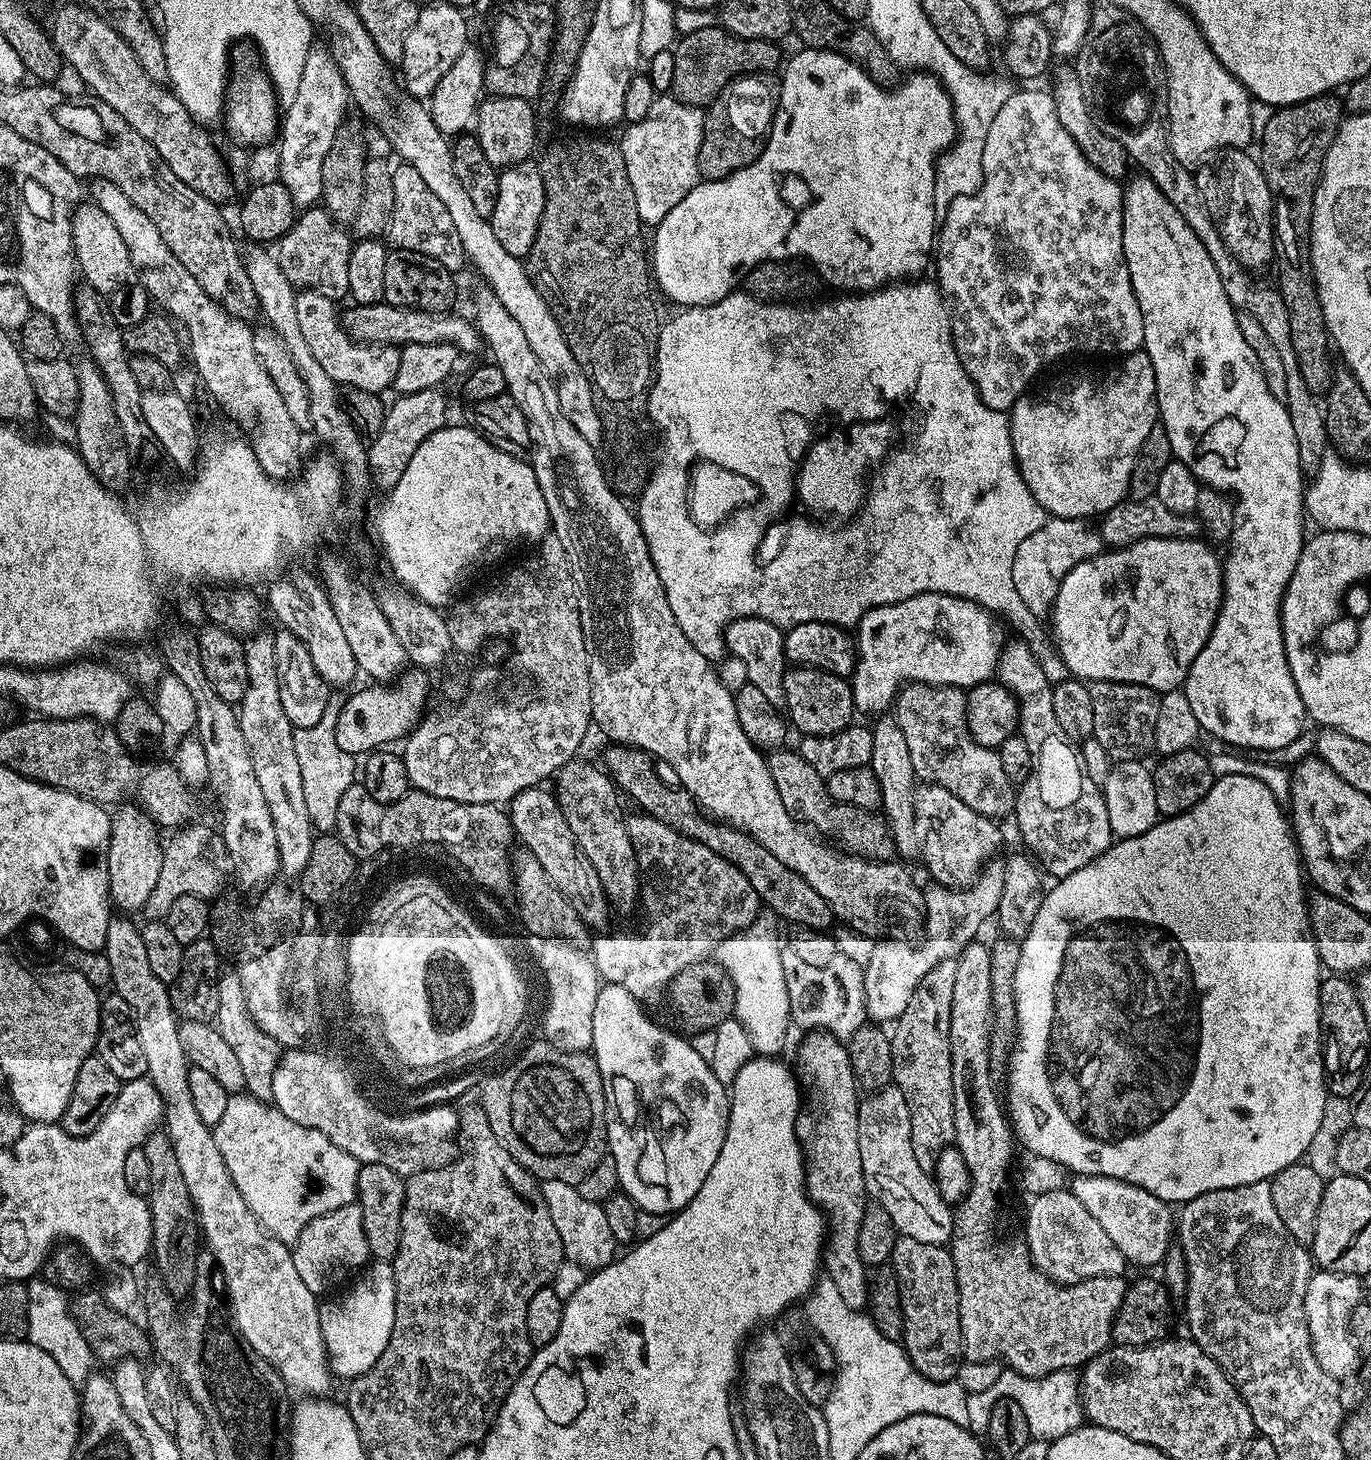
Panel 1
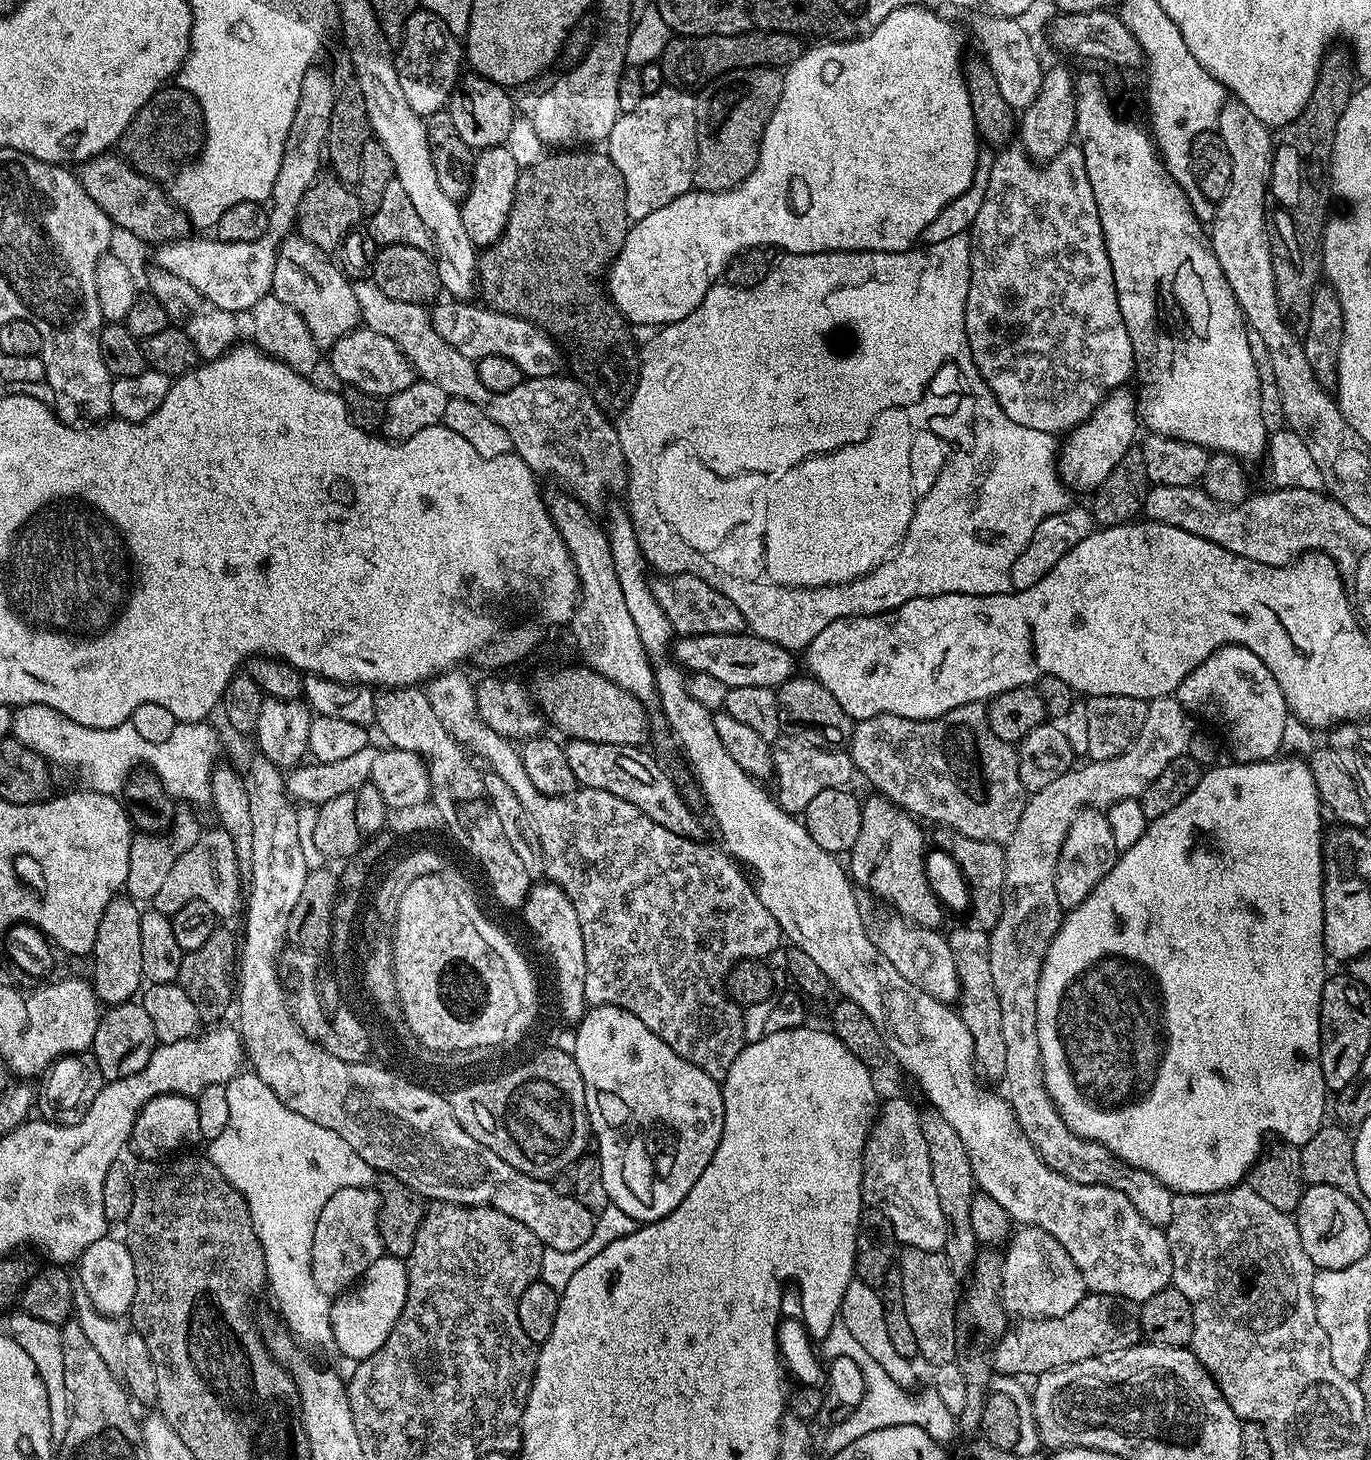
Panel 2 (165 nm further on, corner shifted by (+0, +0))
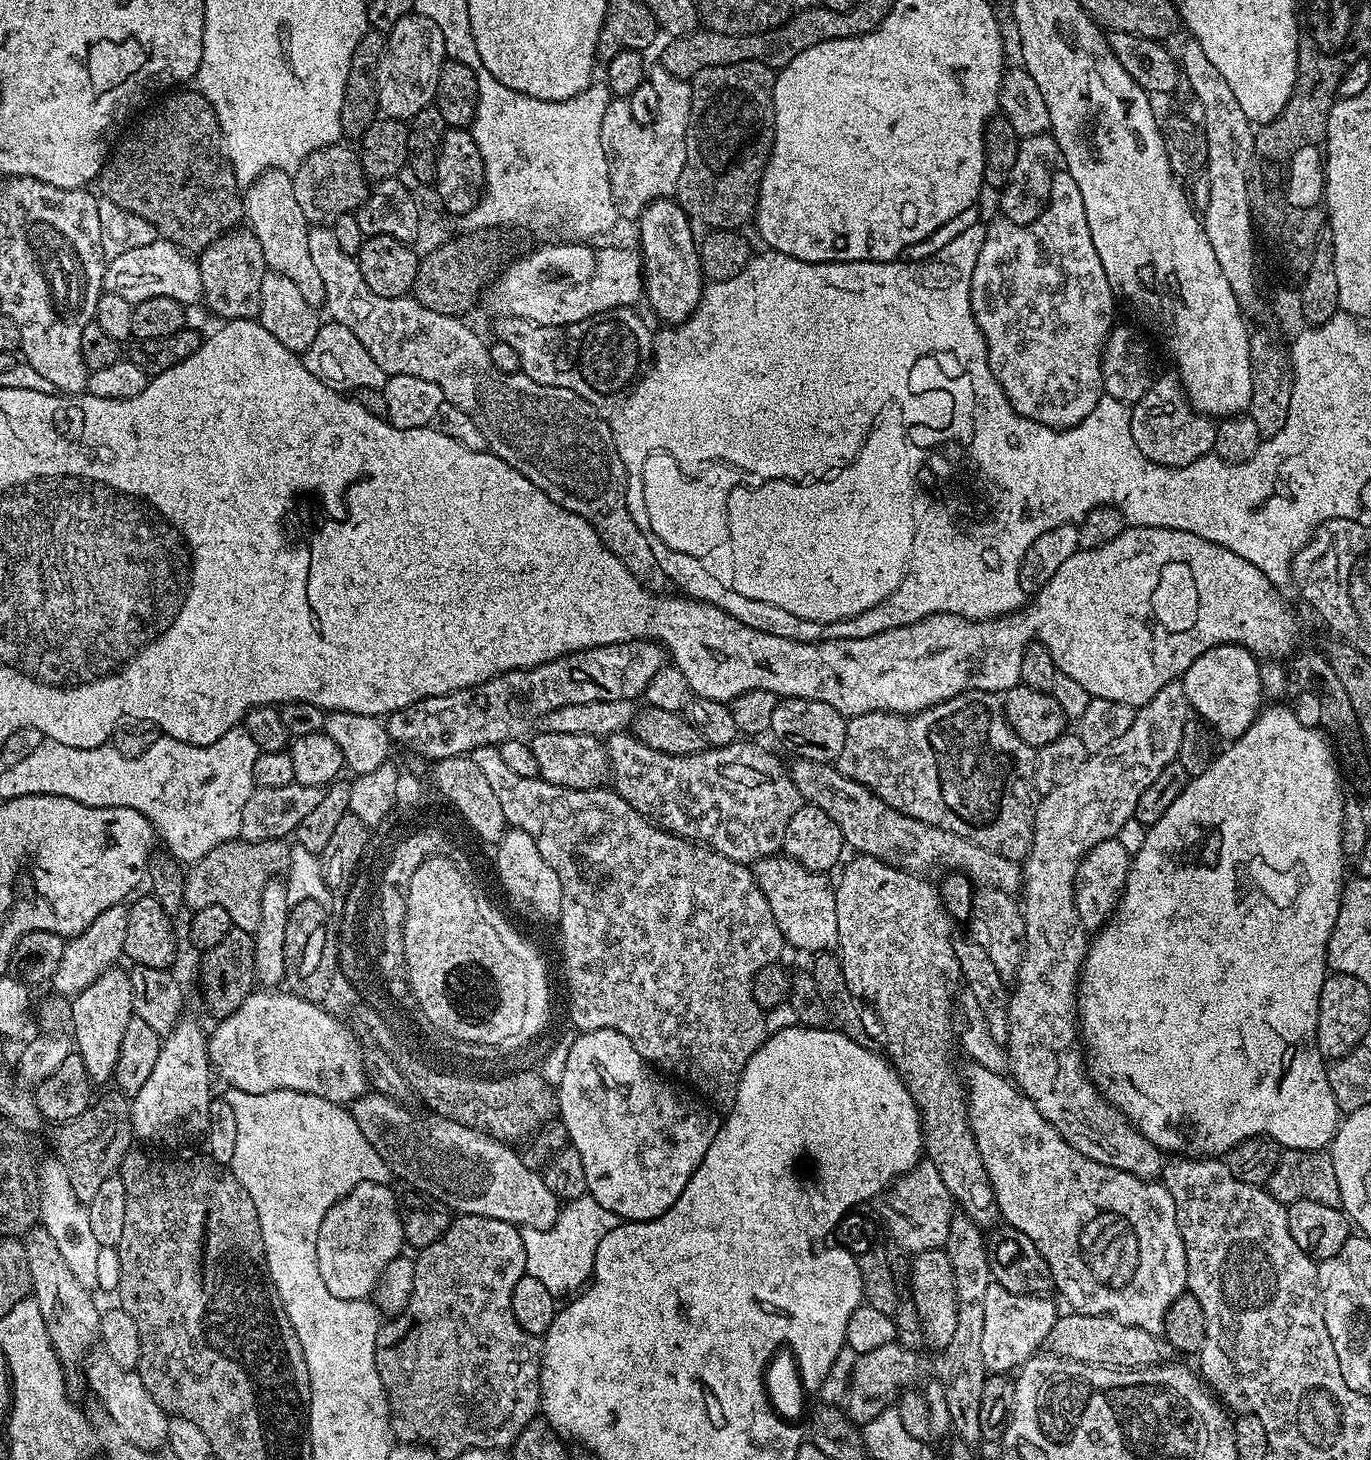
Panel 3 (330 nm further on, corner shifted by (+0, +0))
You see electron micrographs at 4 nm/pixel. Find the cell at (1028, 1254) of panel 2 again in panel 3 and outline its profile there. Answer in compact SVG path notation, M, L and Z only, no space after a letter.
M992 1283L986 1290L986 1328L982 1330L982 1362L992 1374L1008 1374L1037 1355L1058 1319L1056 1304L1048 1296L1019 1296Z

